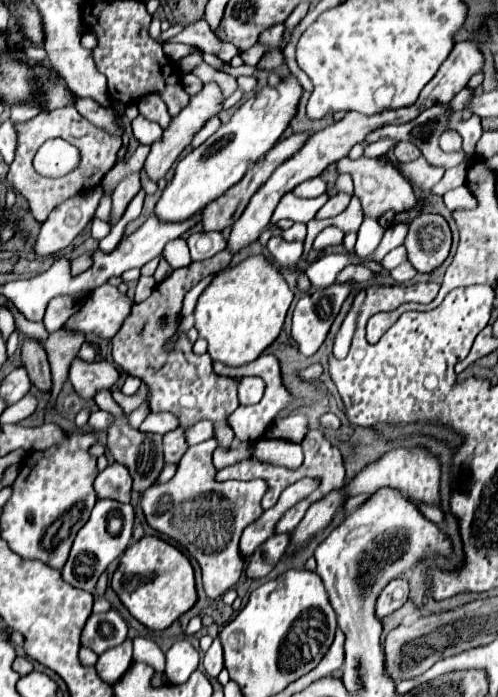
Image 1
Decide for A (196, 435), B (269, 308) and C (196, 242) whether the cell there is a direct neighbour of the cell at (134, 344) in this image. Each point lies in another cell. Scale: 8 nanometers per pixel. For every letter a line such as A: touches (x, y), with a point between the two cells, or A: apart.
A: touches (195, 425)
B: touches (221, 269)
C: touches (208, 258)

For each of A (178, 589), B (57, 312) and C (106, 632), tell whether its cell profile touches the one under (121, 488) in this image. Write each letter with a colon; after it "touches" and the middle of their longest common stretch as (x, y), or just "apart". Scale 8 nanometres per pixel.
A: apart
B: apart
C: apart

